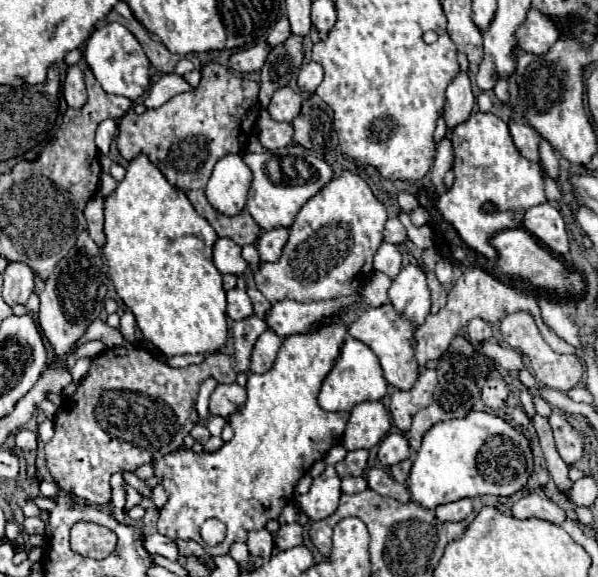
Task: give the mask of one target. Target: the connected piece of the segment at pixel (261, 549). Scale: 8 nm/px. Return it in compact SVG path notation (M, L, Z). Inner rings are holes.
M267 530L251 532L249 538L247 538L247 546L249 546L251 556L257 558L257 560L261 560L261 558L271 558L271 554L273 554L273 550L275 550L273 536L271 536Z

